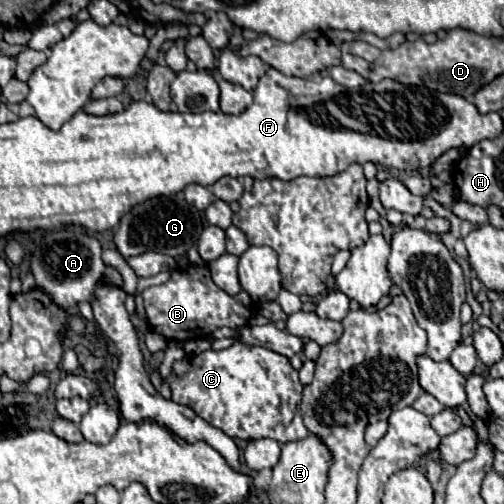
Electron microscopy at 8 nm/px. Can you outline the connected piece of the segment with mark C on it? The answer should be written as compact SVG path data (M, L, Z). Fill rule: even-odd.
M234 343L222 351L208 349L194 357L184 357L172 365L164 383L170 385L174 403L190 407L198 417L232 439L270 437L278 443L288 443L308 435L300 415L302 383L298 371L284 355L266 347Z

